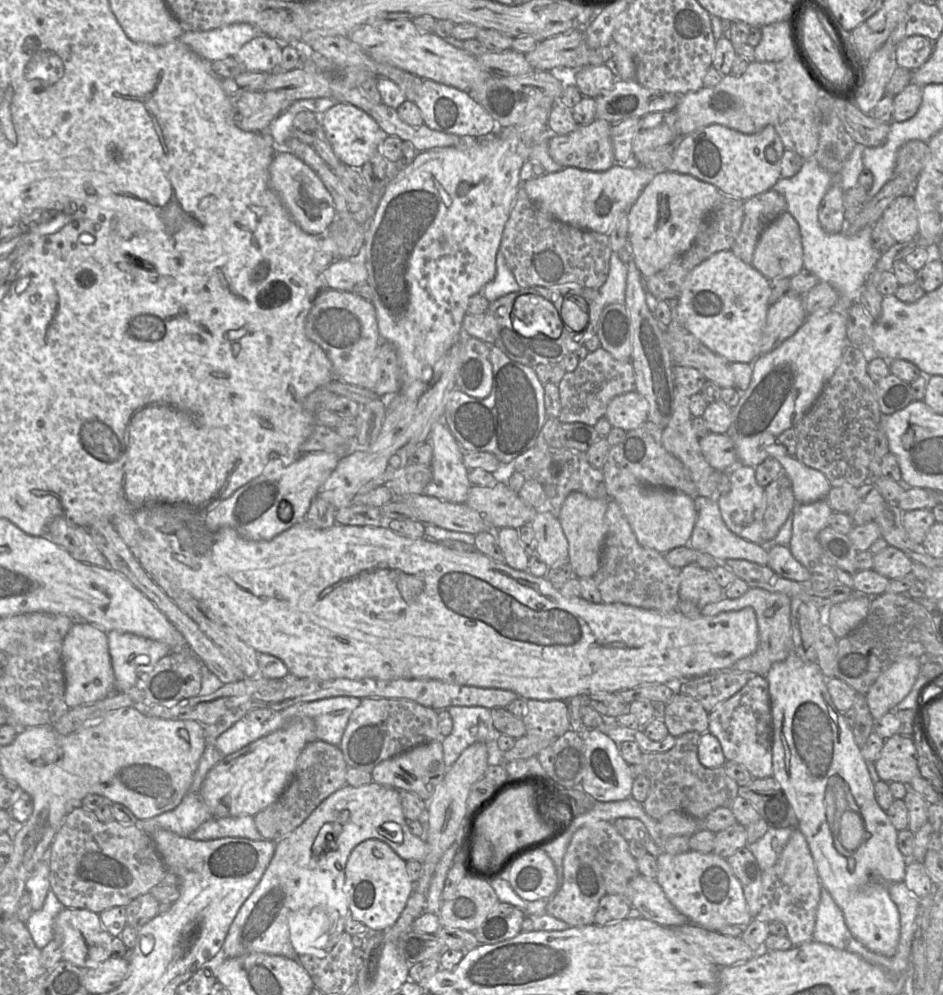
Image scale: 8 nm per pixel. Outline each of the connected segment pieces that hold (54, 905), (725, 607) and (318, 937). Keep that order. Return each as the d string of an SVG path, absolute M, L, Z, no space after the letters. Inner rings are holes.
M50 890L43 907L34 911L25 923L35 945L41 950L54 937L53 925L56 916L64 909L55 893Z
M749 588L737 599L723 597L720 601L708 604L702 610L702 616L715 616L722 612L739 611L751 607L755 611L759 643L751 655L737 661L730 669L724 671L752 672L758 676L766 676L771 666L776 662L784 661L793 652L790 618L791 599L783 594L770 592L760 588Z
M375 782L360 787L345 785L327 797L293 832L275 842L274 856L260 882L234 918L220 958L235 958L250 953L279 955L296 960L304 954L325 957L345 932L346 919L350 914L348 898L344 892L348 858L358 844L368 839L378 839L386 843L406 862L423 863L428 854L427 843L410 831L404 817L399 790ZM327 823L339 824L341 831L332 837L325 849L314 851L317 835Z

